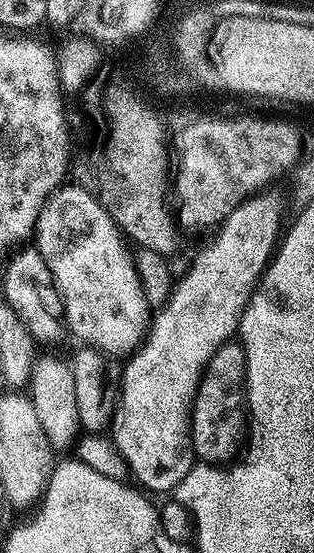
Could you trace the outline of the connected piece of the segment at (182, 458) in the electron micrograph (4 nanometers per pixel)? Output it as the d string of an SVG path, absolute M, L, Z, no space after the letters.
M258 192L247 201L239 203L225 217L225 221L216 227L214 234L217 235L194 256L189 271L182 278L180 275L176 279L173 293L169 295L164 306L152 315L145 341L124 363L121 392L117 395L117 410L113 413L111 437L117 445L117 451L129 465L129 474L137 477L136 481L146 491L171 492L195 464L193 431L189 429L189 421L193 418L193 401L201 378L211 356L215 356L221 345L238 333L245 305L257 289L257 283L261 281L261 275L274 257L283 234L281 198L277 194L269 193Z

